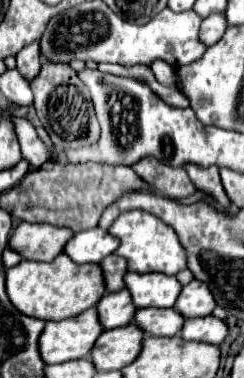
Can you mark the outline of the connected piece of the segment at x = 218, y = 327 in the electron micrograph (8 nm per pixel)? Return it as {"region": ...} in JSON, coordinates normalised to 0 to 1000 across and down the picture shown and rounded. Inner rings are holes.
{"region":[[[877,836],[762,847],[738,873],[738,889],[754,899],[803,899],[803,905],[844,905],[844,910],[910,910],[926,884],[934,884],[926,852]]]}

